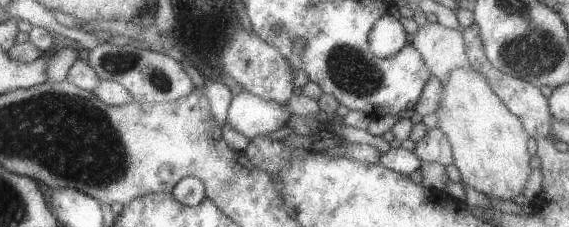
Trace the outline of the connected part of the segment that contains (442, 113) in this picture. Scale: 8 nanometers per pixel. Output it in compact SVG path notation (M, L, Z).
M474 67L454 68L442 83L442 102L435 111L440 130L452 146L453 164L460 171L463 186L482 192L489 200L512 201L524 194L532 168L528 149L530 137L522 122L494 94L486 76Z

